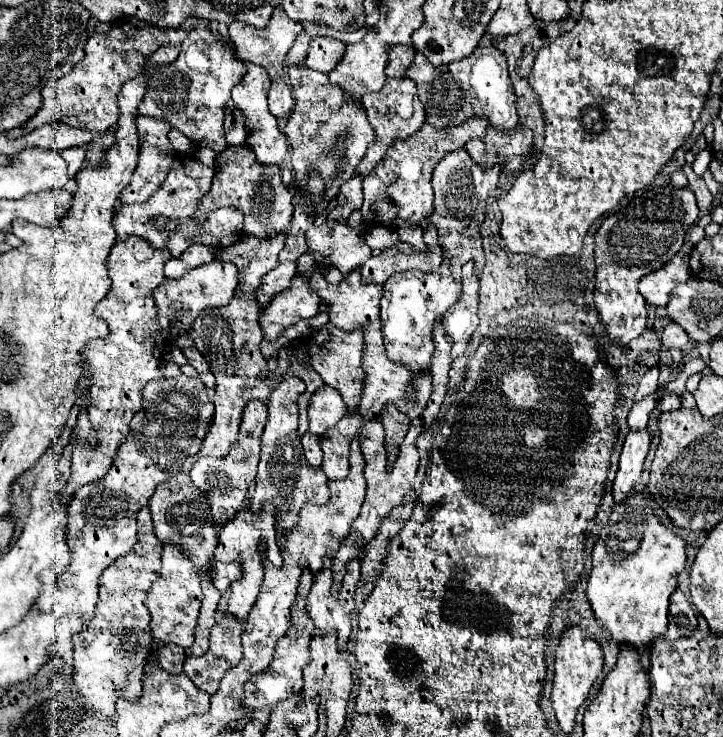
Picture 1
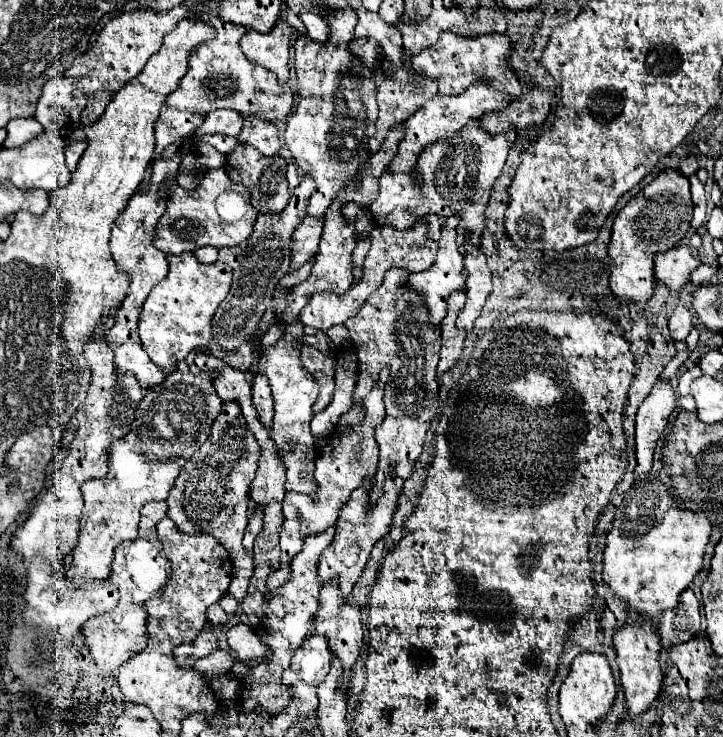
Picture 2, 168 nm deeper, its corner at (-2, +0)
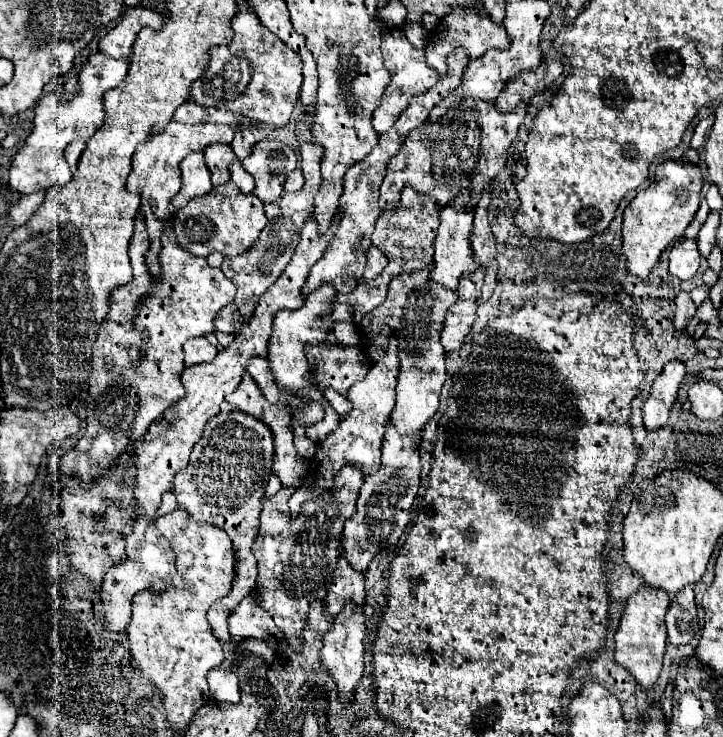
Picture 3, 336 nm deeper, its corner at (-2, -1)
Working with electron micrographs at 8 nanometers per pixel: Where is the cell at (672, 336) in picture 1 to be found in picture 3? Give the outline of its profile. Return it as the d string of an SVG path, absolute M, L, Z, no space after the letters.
M684 290L678 292L678 296L676 296L676 318L674 318L674 326L678 326L678 330L684 330L686 324L688 324L688 320L694 316L694 312L696 312L696 306L694 306L690 294L684 292Z

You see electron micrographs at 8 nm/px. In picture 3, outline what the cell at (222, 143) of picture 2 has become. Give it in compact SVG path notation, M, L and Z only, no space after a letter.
M168 122L166 126L162 126L162 130L154 130L154 134L142 144L138 146L134 160L132 160L132 174L128 178L128 188L132 192L138 190L140 198L142 198L142 212L146 216L146 226L148 226L148 234L150 234L150 252L146 256L148 260L148 268L154 276L158 276L160 264L158 264L158 252L160 252L160 234L162 234L162 226L166 216L170 216L170 200L178 194L178 190L182 188L182 176L180 176L180 162L192 154L192 152L202 152L206 146L220 142L220 144L230 144L234 138L234 128L226 126L226 124L198 124L198 126L186 126L180 122Z

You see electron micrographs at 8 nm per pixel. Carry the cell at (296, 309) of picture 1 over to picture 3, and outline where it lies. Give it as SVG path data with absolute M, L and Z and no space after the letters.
M454 50L454 54L450 54L448 60L448 72L440 74L438 78L438 86L434 86L434 90L428 90L426 94L418 94L418 98L410 100L410 106L402 112L402 118L398 118L398 122L394 122L394 126L378 136L378 144L372 148L372 154L366 156L362 162L354 164L344 178L344 194L340 196L340 208L344 208L344 214L340 216L340 224L338 230L330 242L330 246L326 248L324 256L312 266L310 276L304 284L304 294L310 294L312 290L316 290L322 284L332 284L338 292L350 292L356 288L356 280L362 278L364 274L364 266L366 266L366 250L372 246L370 242L370 234L374 232L374 224L380 216L380 206L378 206L378 196L380 196L380 184L384 180L386 174L386 166L390 162L390 158L394 158L394 154L398 154L402 142L406 140L408 132L412 128L422 126L422 122L428 120L430 110L452 90L458 88L462 82L462 72L468 66L470 58L466 58L466 50Z

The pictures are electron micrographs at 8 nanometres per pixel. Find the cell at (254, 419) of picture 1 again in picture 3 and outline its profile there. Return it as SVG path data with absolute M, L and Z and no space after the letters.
M250 358L250 362L246 364L246 372L256 380L256 384L260 386L262 394L266 396L268 402L278 402L280 400L280 390L278 386L274 386L274 374L270 374L270 366L266 362L266 358Z

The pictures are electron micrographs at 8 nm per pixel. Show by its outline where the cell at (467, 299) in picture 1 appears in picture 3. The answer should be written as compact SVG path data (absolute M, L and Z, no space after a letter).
M490 186L482 192L482 198L476 206L474 216L474 232L472 232L472 250L476 254L476 260L486 266L486 278L482 286L482 298L478 302L484 302L492 290L496 288L496 240L492 234L492 228L488 224L488 206L490 206Z

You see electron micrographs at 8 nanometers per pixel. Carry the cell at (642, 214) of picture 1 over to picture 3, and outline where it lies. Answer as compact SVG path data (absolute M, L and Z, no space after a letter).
M684 158L662 162L656 168L654 182L636 194L636 198L630 202L630 206L624 210L624 222L622 222L622 236L624 236L624 256L628 260L626 270L630 274L636 274L640 278L648 278L650 268L658 262L662 250L666 250L668 244L674 240L680 240L684 236L686 226L694 220L694 214L700 206L700 192L702 192L702 172L696 164L690 164Z

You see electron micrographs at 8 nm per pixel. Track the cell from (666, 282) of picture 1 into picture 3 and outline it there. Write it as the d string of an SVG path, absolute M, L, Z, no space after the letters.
M680 240L670 250L670 274L680 280L690 280L700 266L696 240Z

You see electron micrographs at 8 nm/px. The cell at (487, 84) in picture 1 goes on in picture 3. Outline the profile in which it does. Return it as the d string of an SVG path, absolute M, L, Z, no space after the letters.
M476 6L476 8L458 8L458 10L452 10L446 18L440 20L440 24L430 32L430 38L428 38L428 46L426 46L426 62L436 68L440 74L444 74L448 68L446 68L446 56L452 54L454 48L462 46L464 50L468 50L470 58L476 60L478 56L482 56L486 50L490 48L498 48L498 50L506 50L510 44L510 38L506 34L506 28L504 26L498 26L496 22L492 22L490 14L486 14L486 10L482 10L482 6Z

